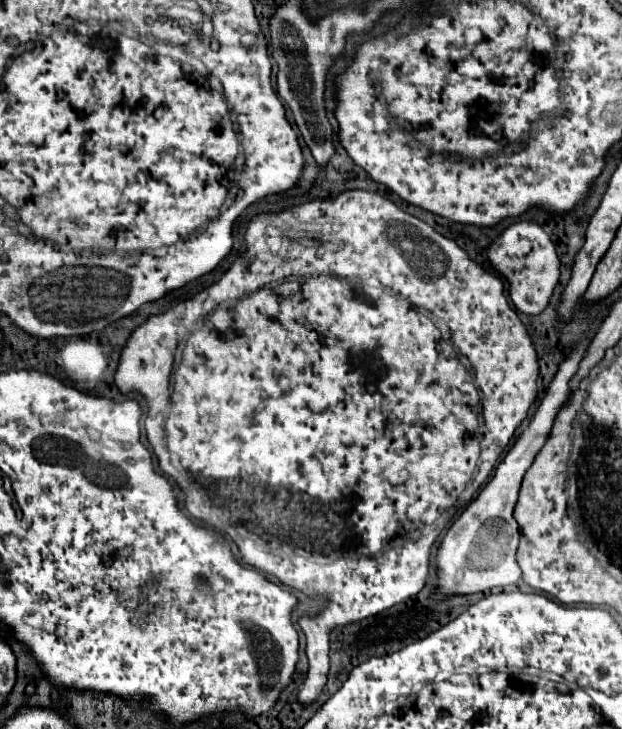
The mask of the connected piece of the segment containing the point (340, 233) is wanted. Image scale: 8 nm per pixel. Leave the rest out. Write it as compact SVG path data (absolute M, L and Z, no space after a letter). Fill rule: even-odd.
M353 189L343 191L343 193L339 193L337 197L313 199L313 201L307 201L307 203L303 203L303 205L297 205L297 207L291 207L291 209L283 209L283 211L279 211L279 213L259 213L259 215L255 215L255 217L249 221L249 225L247 225L245 245L247 245L247 251L245 251L245 253L243 253L243 255L241 255L241 257L231 265L229 271L223 273L223 277L221 277L215 285L211 285L211 287L199 291L195 297L191 297L191 299L187 299L187 301L183 301L183 303L177 303L175 307L171 307L169 311L165 311L165 313L161 313L161 315L151 315L151 317L149 317L141 327L137 327L137 329L131 333L131 337L127 339L127 343L125 343L125 347L121 349L121 355L119 355L119 365L117 365L117 373L115 373L115 387L117 387L119 393L123 393L123 395L127 395L127 393L131 391L131 393L139 393L139 395L145 397L147 407L149 407L149 415L147 415L147 423L145 423L145 429L147 429L147 441L149 441L151 447L155 449L155 455L157 455L157 459L159 459L159 467L161 467L161 471L163 471L165 475L171 475L173 479L177 479L177 483L183 487L181 491L185 493L185 509L189 511L191 517L195 517L195 519L207 523L209 527L213 527L213 529L225 533L227 537L231 537L231 541L237 545L237 549L239 549L241 559L243 559L245 565L249 565L249 567L253 567L253 569L259 569L259 571L263 571L263 573L269 573L269 575L273 575L275 579L279 579L285 587L291 587L291 589L295 589L295 591L301 591L301 593L305 593L305 595L309 595L309 597L317 597L317 595L327 597L327 605L325 605L321 611L317 611L315 615L305 615L305 617L299 619L299 627L303 629L303 633L305 633L305 637L307 637L307 657L309 657L309 673L307 673L307 681L305 681L303 687L301 687L299 703L301 703L301 705L309 705L309 703L313 703L313 701L317 699L317 695L321 693L321 689L323 689L323 685L325 685L327 671L329 671L329 655L327 655L327 653L329 653L329 633L331 633L335 627L351 625L351 623L357 623L357 621L361 621L361 619L373 617L373 615L379 615L379 613L383 613L385 609L389 609L389 607L393 607L393 605L397 605L397 603L407 601L409 597L417 595L417 593L423 589L423 585L425 585L425 581L427 581L427 577L429 577L429 555L431 555L431 547L433 547L433 543L437 541L437 535L439 535L439 533L437 533L437 531L431 531L429 535L421 535L419 541L413 539L413 537L417 537L417 531L423 533L423 529L427 529L427 527L435 527L435 521L439 521L439 517L441 517L443 513L447 513L449 517L452 517L454 513L457 513L459 507L465 507L467 503L469 504L473 500L474 495L479 488L484 485L487 479L489 479L489 475L491 475L491 471L493 471L493 467L495 467L499 455L501 455L501 453L505 451L505 447L509 445L509 441L511 441L515 429L517 429L517 427L521 425L521 421L527 417L527 411L529 411L529 407L533 405L533 401L535 401L535 397L537 397L539 361L537 361L537 349L535 349L535 343L533 343L533 339L531 339L531 335L529 335L525 323L523 323L523 321L519 319L519 315L511 309L511 305L509 305L509 301L507 301L507 297L505 297L503 281L501 281L497 275L485 271L481 265L477 265L477 263L475 263L475 261L473 261L473 259L471 259L471 257L469 257L469 255L467 255L467 253L465 253L457 243L455 243L455 241L443 237L441 233L437 233L435 229L431 229L427 223L423 223L423 221L419 221L417 217L409 215L407 211L403 211L401 207L397 207L391 199L387 199L387 197L383 197L383 195L377 195L377 193L371 193L371 191ZM283 237L311 237L311 239L319 241L321 245L325 245L325 243L343 243L345 249L340 250L340 263L328 262L327 257L324 256L325 253L322 254L321 251L320 253L317 253L315 250L315 257L313 258L317 261L317 271L315 274L311 274L306 271L306 266L309 266L308 261L303 261L303 263L297 261L294 262L293 259L284 261L281 256L282 254L280 254L282 247L281 243L279 243L279 239L283 239ZM389 287L395 289L401 297L399 297L395 291L391 291ZM235 289L239 289L239 293L247 293L247 289L255 289L255 293L249 293L247 297L241 297L241 299L239 299L239 297L223 297L223 293L235 293ZM429 311L431 311L435 317L439 317L441 321L445 321L445 325L447 325L449 329L443 329L443 333L441 333L439 327L433 323ZM199 319L203 319L203 323L201 323L201 327L199 327L197 331L193 331L191 337L187 339L187 345L185 345L183 355L181 355L181 363L179 363L177 369L175 369L175 375L173 375L173 395L171 395L171 413L167 415L169 377L171 377L173 361L175 361L173 353L175 353L179 341L181 341L181 339L187 335L187 331L191 329L191 325L197 323ZM459 351L461 351L461 353L471 361L471 369L475 369L475 385L479 385L479 389L473 385L471 371L463 365L463 361L461 361L461 353L459 353ZM251 373L255 375L255 379L249 377ZM479 391L483 393L483 407L481 407ZM169 451L171 451L173 455L179 457L181 467L171 465L171 453L169 453Z

